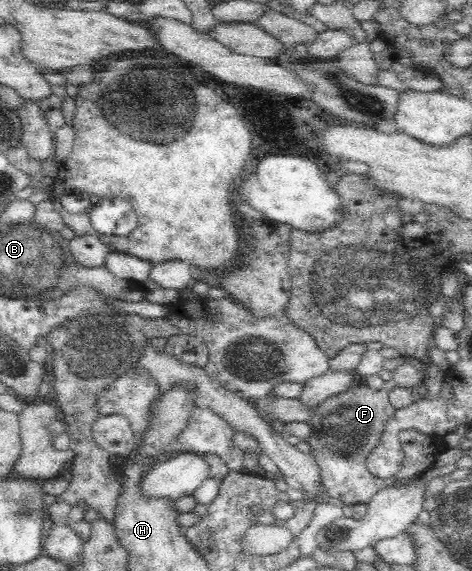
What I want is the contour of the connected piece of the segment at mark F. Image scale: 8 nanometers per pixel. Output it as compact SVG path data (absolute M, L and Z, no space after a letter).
M365 381L317 405L316 413L307 421L311 436L304 441L310 445L309 455L319 466L319 480L327 497L339 499L346 505L358 502L368 505L381 489L393 484L391 479L375 477L367 469L366 459L383 441L387 421L394 413L388 391L372 389Z

